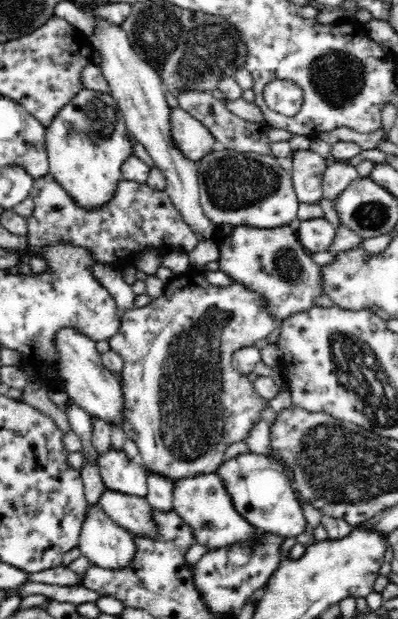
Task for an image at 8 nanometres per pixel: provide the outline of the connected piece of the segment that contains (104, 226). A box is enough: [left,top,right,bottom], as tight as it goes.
[26,172,199,267]

